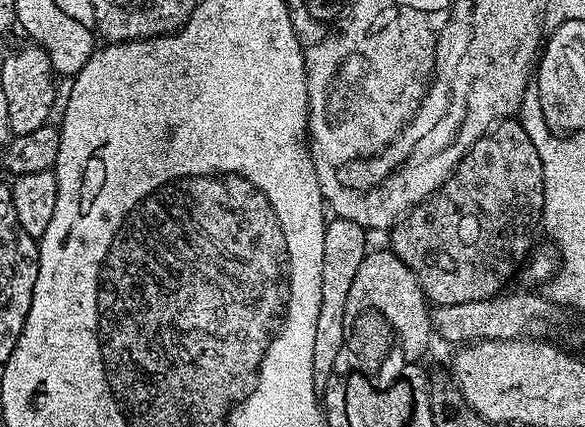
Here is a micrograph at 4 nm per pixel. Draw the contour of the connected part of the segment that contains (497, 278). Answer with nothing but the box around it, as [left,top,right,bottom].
[389,118,544,305]

